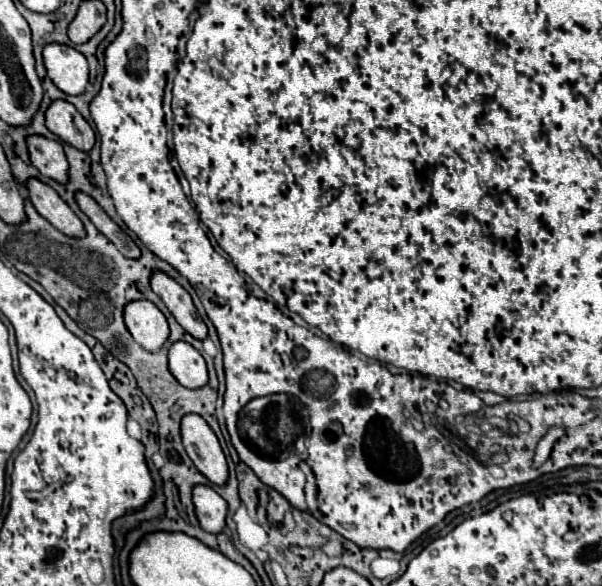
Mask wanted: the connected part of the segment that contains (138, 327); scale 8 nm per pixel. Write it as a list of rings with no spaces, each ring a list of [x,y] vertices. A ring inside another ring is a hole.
[[[149,300],[129,302],[125,310],[125,324],[131,336],[147,350],[159,352],[169,338],[169,326],[163,312]]]

